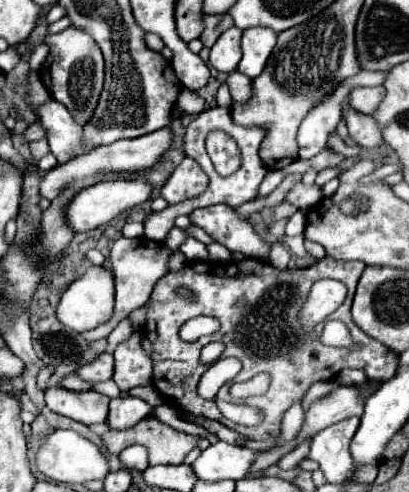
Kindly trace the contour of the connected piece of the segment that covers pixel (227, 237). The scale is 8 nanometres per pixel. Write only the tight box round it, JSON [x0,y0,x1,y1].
[190,204,270,260]

